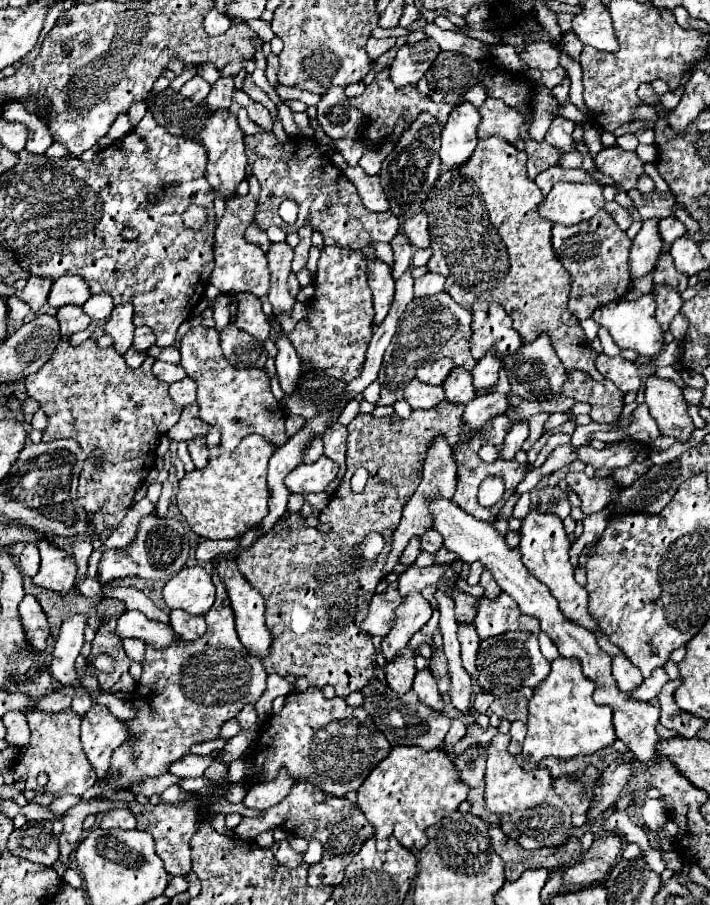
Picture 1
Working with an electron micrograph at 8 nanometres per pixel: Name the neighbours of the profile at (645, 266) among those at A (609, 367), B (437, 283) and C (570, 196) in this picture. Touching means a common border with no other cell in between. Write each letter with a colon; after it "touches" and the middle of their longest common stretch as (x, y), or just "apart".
A: apart
B: apart
C: apart

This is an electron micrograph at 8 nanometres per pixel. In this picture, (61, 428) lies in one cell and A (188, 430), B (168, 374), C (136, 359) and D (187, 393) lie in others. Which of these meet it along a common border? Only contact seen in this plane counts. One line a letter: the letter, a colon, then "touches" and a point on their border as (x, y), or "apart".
A: touches (176, 422)
B: touches (156, 376)
C: touches (130, 366)
D: touches (171, 398)

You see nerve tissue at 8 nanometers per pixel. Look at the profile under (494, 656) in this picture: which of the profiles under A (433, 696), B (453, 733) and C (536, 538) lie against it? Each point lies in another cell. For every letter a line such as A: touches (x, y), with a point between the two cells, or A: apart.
A: apart
B: apart
C: apart

